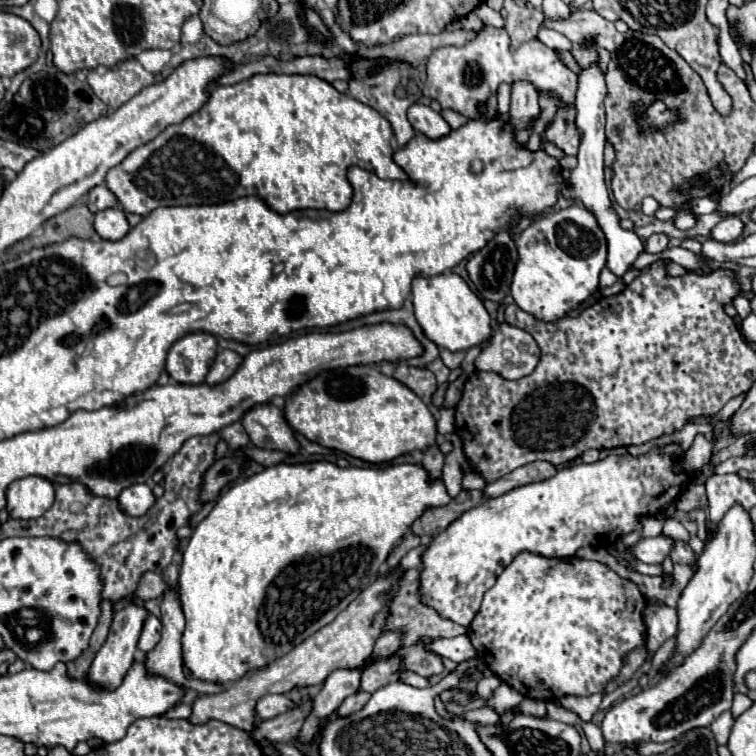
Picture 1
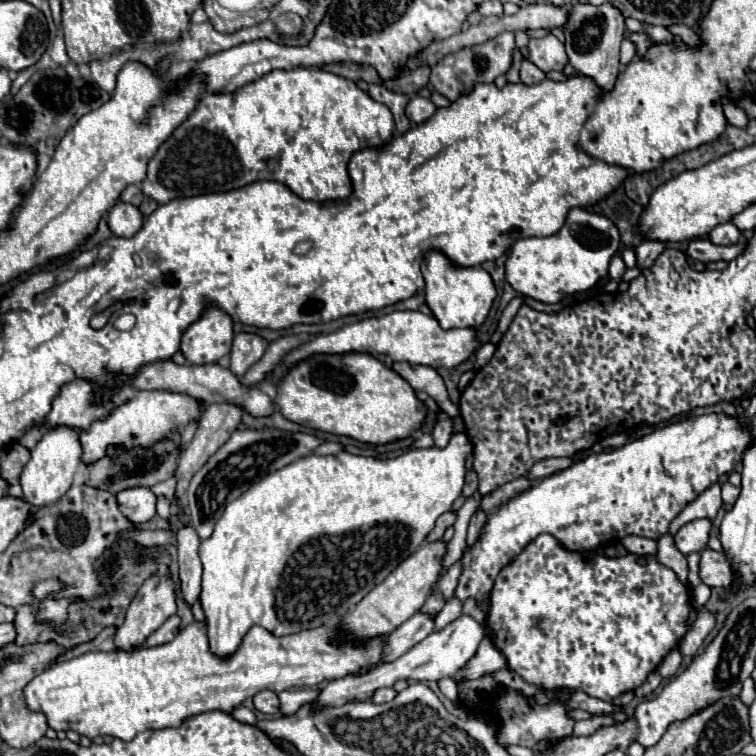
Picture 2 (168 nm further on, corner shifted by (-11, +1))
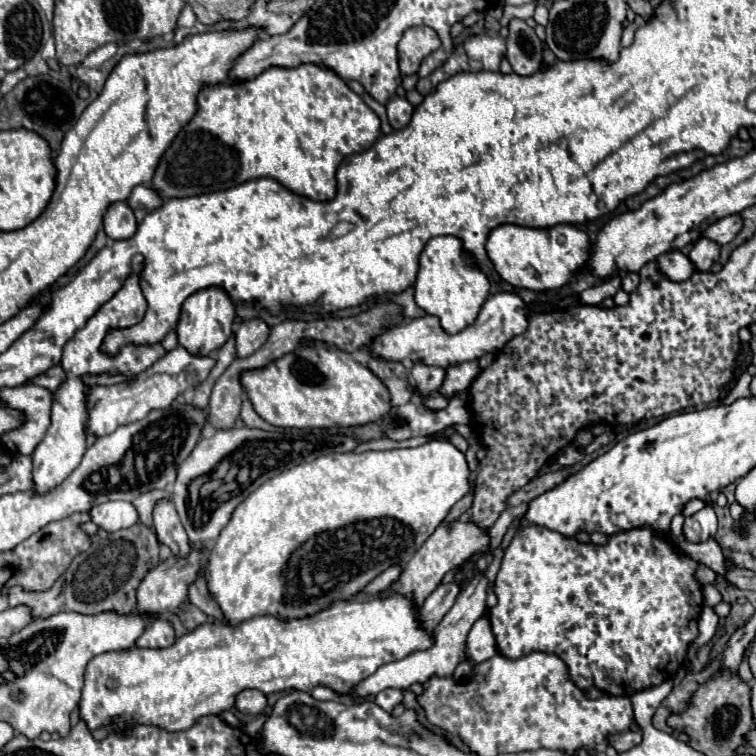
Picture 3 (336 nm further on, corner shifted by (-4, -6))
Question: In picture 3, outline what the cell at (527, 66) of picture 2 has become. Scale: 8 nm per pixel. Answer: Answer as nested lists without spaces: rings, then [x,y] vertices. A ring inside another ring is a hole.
[[[510,19],[506,59],[518,75],[532,75],[542,63],[542,47],[534,29],[522,19]]]

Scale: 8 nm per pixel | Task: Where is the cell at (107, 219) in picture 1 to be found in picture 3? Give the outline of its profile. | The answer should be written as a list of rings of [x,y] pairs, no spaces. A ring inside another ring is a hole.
[[[112,203],[104,215],[104,231],[112,239],[128,239],[136,233],[136,217],[128,203]]]

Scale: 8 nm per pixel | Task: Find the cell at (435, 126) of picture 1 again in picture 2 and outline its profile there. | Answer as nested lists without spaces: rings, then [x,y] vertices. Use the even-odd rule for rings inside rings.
[[[413,96],[411,102],[407,104],[407,116],[413,124],[423,124],[425,120],[429,120],[433,114],[437,112],[437,106],[421,96]]]

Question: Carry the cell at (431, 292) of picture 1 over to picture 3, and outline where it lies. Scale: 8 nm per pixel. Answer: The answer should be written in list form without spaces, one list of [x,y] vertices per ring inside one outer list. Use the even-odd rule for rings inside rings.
[[[442,235],[430,239],[424,247],[414,289],[418,307],[430,315],[440,317],[440,323],[448,333],[458,333],[476,321],[484,301],[488,299],[490,285],[476,259],[464,249],[462,241],[454,235]]]

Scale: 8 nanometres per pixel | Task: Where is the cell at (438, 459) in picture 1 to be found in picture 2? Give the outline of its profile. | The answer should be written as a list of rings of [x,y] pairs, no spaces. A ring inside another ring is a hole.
[[[441,412],[439,418],[437,418],[437,424],[435,424],[435,430],[433,430],[433,440],[435,440],[435,446],[437,448],[445,448],[449,438],[451,438],[453,430],[451,430],[451,418]]]

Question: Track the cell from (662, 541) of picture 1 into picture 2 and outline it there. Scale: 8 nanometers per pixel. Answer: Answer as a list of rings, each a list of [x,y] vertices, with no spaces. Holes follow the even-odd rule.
[[[707,518],[703,520],[693,520],[679,528],[679,532],[673,536],[675,538],[675,548],[681,554],[691,554],[691,552],[701,552],[709,540],[709,530],[711,522]]]

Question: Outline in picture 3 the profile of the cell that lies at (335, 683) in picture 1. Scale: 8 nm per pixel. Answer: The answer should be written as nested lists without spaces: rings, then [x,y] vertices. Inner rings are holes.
[[[452,581],[448,585],[438,585],[426,597],[424,605],[420,607],[420,621],[428,631],[432,631],[442,621],[442,617],[450,611],[450,607],[454,605],[460,589],[462,589],[462,583]]]

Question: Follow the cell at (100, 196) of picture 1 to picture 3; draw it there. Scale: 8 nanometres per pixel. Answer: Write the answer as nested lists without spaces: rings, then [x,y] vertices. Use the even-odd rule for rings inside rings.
[[[136,185],[132,189],[132,195],[128,197],[128,205],[132,209],[148,209],[148,211],[154,211],[162,203],[164,203],[164,197],[160,195],[160,191],[156,191],[150,185]]]

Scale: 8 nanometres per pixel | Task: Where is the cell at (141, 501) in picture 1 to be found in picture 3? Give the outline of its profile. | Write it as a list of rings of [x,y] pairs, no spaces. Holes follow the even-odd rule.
[[[108,501],[92,507],[90,521],[96,523],[104,531],[118,531],[124,527],[132,527],[138,521],[138,511],[132,503],[124,501]]]

